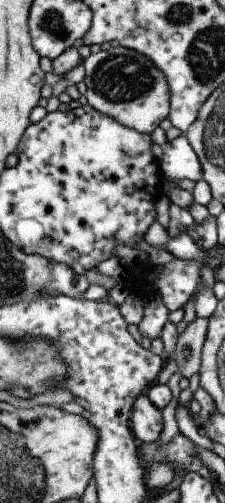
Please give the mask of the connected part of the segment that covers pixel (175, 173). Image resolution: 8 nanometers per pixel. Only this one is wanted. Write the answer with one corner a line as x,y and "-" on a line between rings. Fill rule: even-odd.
185,135
164,144
157,165
168,180
190,179
196,183
203,179
202,163

